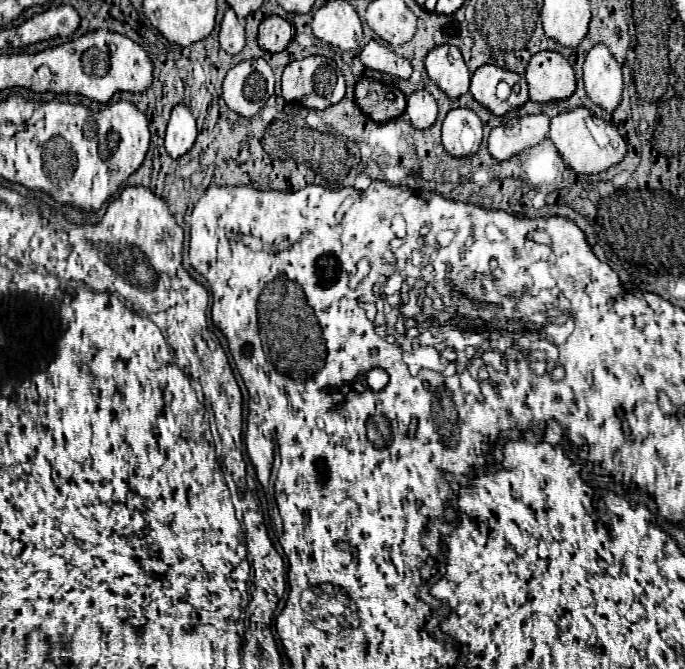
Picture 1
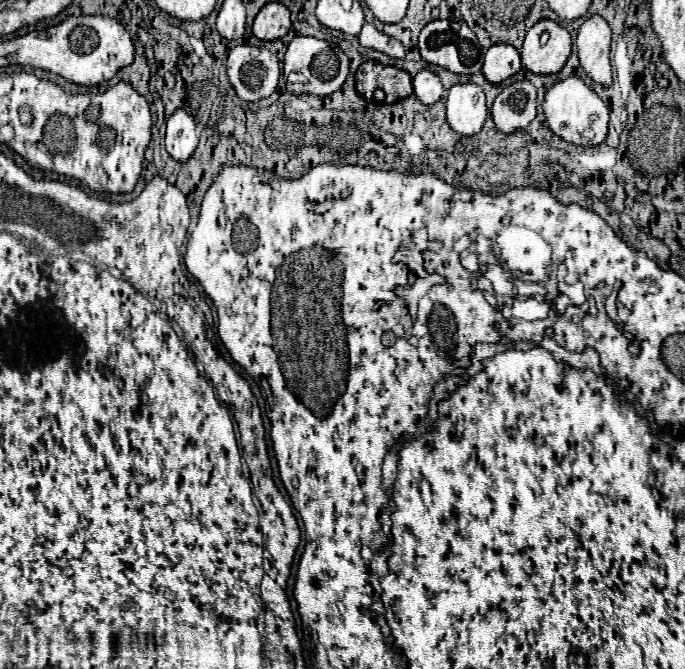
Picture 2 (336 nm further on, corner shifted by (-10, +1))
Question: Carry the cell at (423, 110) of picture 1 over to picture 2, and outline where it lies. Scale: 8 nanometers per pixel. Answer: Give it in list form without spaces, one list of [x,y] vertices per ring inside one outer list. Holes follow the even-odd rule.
[[[428,69],[418,71],[418,75],[412,79],[412,85],[414,85],[414,95],[426,105],[432,105],[442,97],[440,77]]]

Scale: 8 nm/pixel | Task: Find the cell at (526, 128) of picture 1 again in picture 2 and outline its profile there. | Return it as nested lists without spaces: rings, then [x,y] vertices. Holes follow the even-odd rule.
[[[526,79],[506,85],[494,99],[490,113],[502,133],[524,129],[536,117],[536,87]]]

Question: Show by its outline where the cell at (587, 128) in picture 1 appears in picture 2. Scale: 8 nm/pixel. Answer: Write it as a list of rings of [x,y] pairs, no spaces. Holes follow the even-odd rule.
[[[576,75],[560,79],[544,95],[544,117],[550,129],[574,145],[600,145],[608,133],[608,107],[606,103]]]

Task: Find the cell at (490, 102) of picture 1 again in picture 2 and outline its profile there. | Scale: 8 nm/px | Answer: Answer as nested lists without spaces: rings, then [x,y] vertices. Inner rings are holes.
[[[506,43],[492,45],[488,49],[488,53],[484,57],[484,65],[482,65],[482,73],[494,85],[512,77],[520,69],[522,69],[522,65],[520,65],[518,49],[514,49],[512,45],[506,45]]]

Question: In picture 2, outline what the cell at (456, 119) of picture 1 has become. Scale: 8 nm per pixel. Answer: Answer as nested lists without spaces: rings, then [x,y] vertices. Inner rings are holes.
[[[456,83],[446,99],[448,123],[460,135],[474,135],[482,129],[486,119],[486,99],[482,87],[474,83]]]

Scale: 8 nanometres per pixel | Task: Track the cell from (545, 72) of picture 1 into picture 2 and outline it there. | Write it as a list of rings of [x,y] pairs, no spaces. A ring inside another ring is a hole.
[[[542,19],[530,27],[526,33],[524,45],[520,49],[522,55],[522,65],[538,75],[548,75],[548,73],[558,73],[568,55],[570,55],[572,43],[570,43],[570,33],[560,27],[554,21]],[[544,31],[550,31],[550,39],[546,45],[540,45],[540,35]]]

